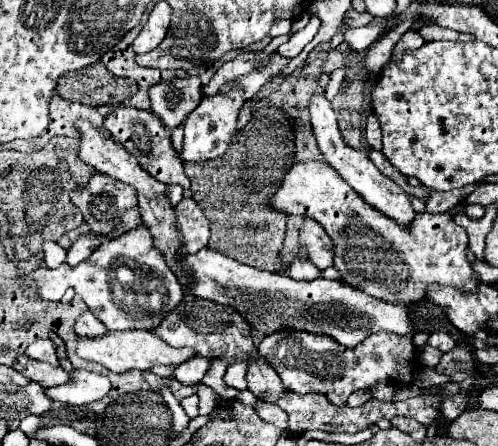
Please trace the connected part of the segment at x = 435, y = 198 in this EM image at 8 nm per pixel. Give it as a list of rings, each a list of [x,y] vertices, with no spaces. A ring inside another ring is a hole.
[[[467,185],[463,189],[453,189],[453,191],[431,191],[429,199],[425,201],[427,213],[447,213],[461,201],[463,195],[473,193],[473,189],[477,189],[477,185]]]

